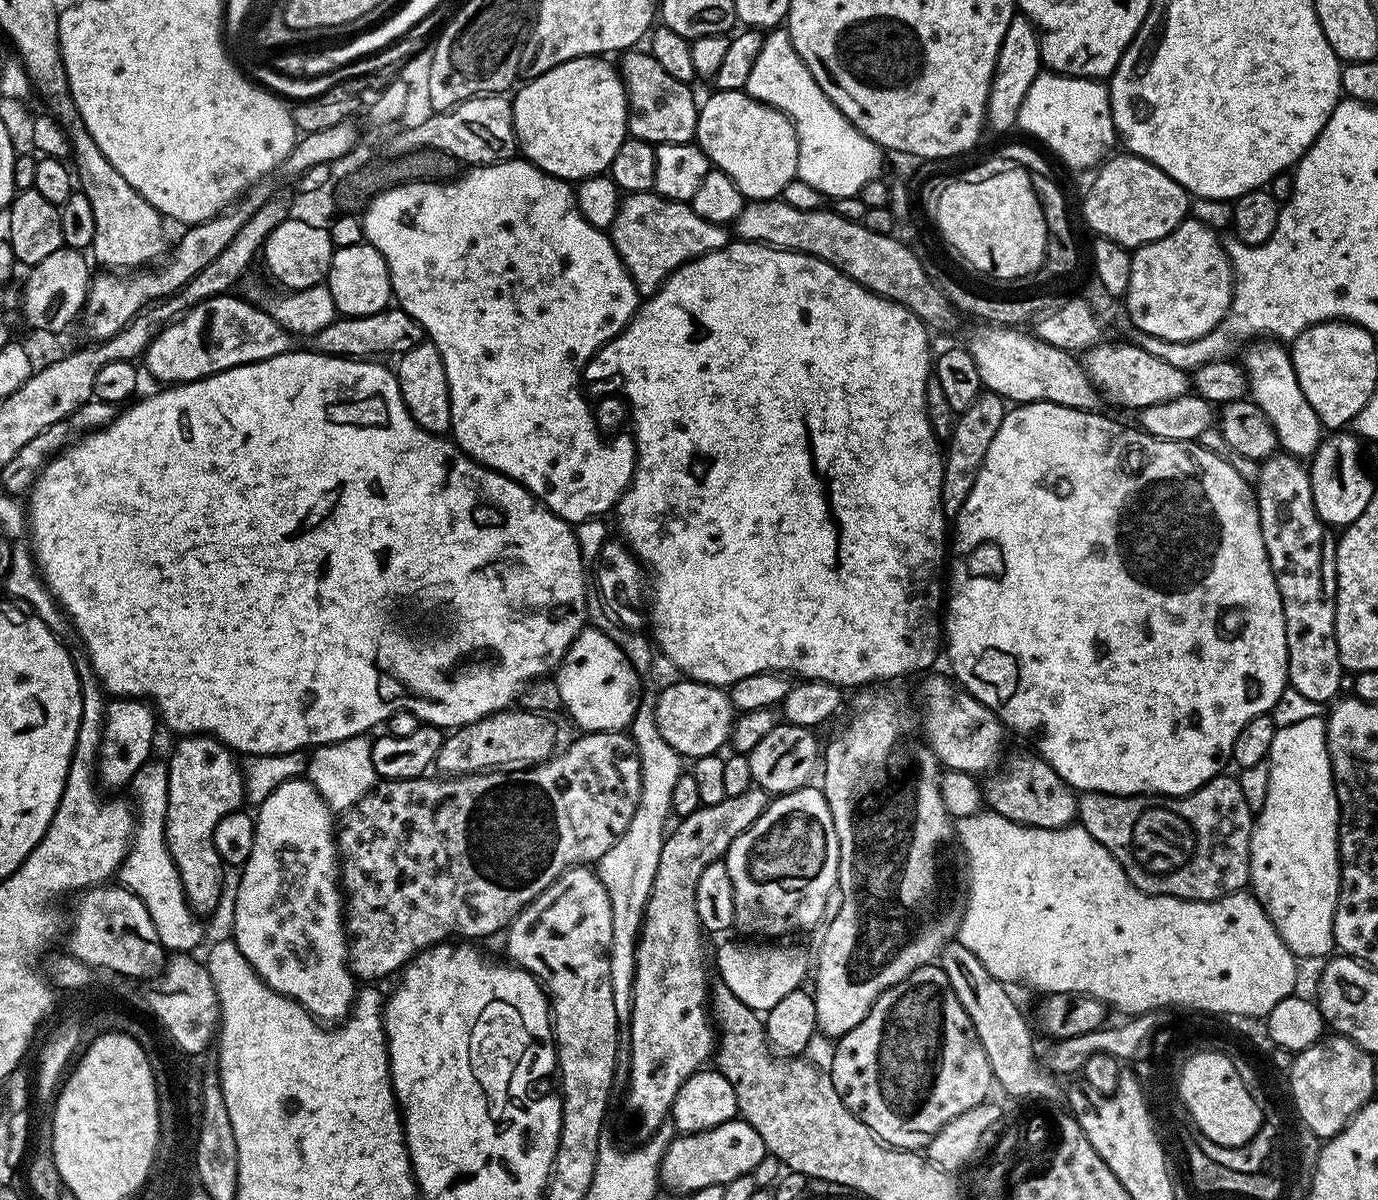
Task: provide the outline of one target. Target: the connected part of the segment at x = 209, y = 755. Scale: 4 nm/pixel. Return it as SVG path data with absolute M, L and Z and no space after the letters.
M186 736L175 742L176 749L166 760L168 809L164 819L164 837L168 843L168 853L176 863L189 908L197 917L211 917L220 897L226 892L226 865L220 859L218 850L214 850L214 826L218 826L226 814L241 811L246 800L244 773L237 753L215 736Z

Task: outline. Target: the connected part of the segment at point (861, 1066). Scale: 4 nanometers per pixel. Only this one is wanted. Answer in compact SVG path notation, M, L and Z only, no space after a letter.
M935 963L924 964L921 968L915 968L909 976L902 978L902 982L886 989L870 1006L866 1018L862 1018L862 1022L858 1022L858 1026L854 1026L854 1030L850 1030L845 1036L839 1037L835 1044L836 1053L832 1056L832 1068L830 1067L834 1090L838 1090L842 1102L878 1139L894 1148L919 1149L925 1143L926 1138L935 1136L945 1124L950 1123L954 1118L958 1118L958 1114L966 1114L966 1110L985 1103L989 1099L988 1087L993 1087L994 1084L986 1050L983 1049L983 1044L979 1040L966 1010L962 1008L962 1004L955 997L955 992L951 988L947 974Z

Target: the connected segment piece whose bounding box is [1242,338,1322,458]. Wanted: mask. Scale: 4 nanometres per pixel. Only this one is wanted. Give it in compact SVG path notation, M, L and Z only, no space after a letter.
M1260 338L1249 343L1242 365L1248 378L1248 392L1254 403L1266 414L1270 426L1276 431L1276 443L1287 455L1297 458L1311 457L1322 439L1322 425L1318 414L1306 400L1298 384L1289 349L1283 343Z

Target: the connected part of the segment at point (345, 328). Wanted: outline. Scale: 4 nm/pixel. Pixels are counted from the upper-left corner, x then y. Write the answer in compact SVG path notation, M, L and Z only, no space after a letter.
M389 306L383 312L369 316L340 316L332 320L330 326L318 330L310 337L310 348L325 356L380 358L383 352L399 354L425 343L425 340L424 328L416 320L410 318L400 307Z

